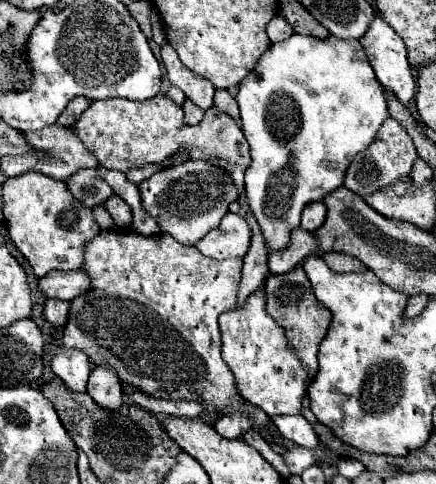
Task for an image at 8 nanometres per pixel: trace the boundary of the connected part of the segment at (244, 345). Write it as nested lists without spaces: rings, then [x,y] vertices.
[[[256,292],[248,298],[248,306],[244,306],[244,310],[232,310],[220,316],[222,358],[234,374],[238,394],[246,402],[252,402],[270,418],[300,414],[302,396],[306,394],[310,380],[302,368],[302,362],[290,350],[284,330],[264,312],[264,306],[264,294]]]

